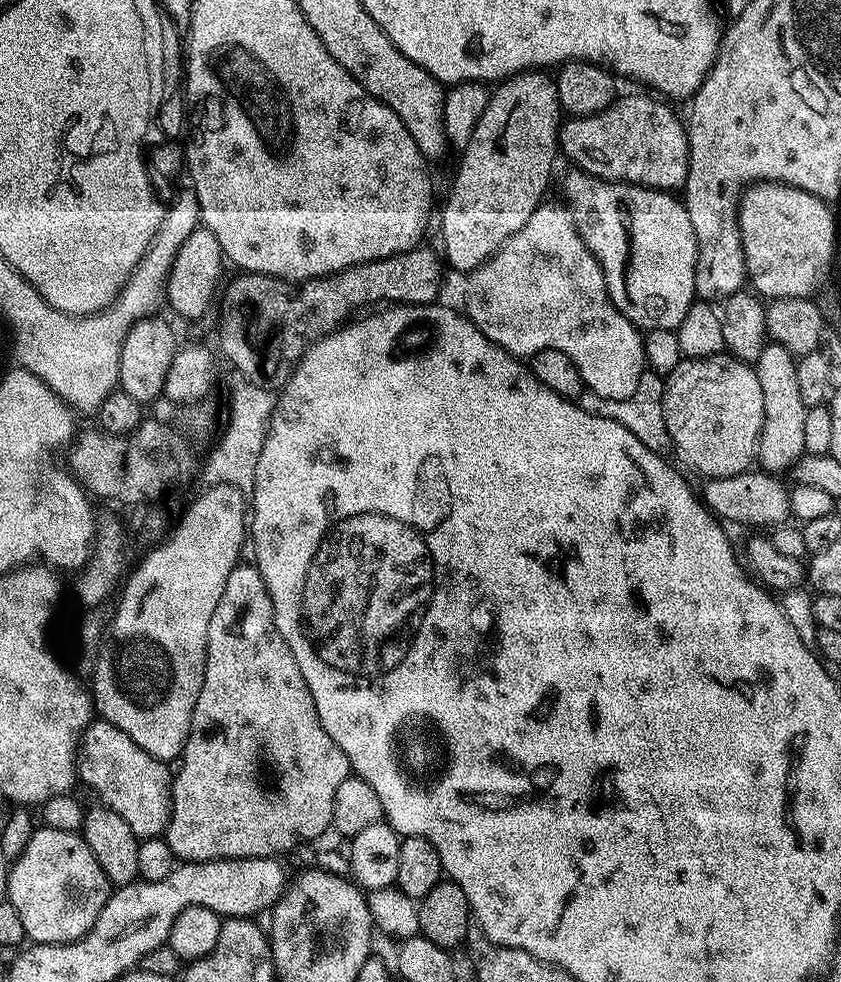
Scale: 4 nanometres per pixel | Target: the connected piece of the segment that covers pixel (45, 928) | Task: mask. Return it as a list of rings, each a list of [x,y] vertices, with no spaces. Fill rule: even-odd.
[[[37,827],[26,850],[22,850],[22,854],[16,857],[8,869],[6,898],[22,918],[25,937],[38,944],[71,944],[74,940],[81,940],[94,926],[94,922],[98,922],[98,914],[102,914],[109,895],[110,885],[102,866],[98,866],[83,835],[75,832]]]

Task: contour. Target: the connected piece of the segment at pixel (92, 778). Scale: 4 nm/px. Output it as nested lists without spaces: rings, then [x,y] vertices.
[[[93,719],[80,738],[76,758],[79,779],[101,796],[103,803],[126,818],[126,826],[137,838],[160,836],[168,827],[172,813],[173,773],[163,760],[155,760],[142,746],[122,734],[109,720]]]

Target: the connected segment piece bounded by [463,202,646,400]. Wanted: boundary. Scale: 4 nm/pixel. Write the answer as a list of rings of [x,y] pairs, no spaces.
[[[542,202],[534,210],[534,214],[530,214],[526,226],[522,226],[522,230],[518,230],[510,238],[506,238],[506,242],[489,258],[482,266],[475,268],[467,277],[468,293],[464,296],[463,307],[466,309],[468,319],[474,322],[474,326],[478,326],[478,330],[482,330],[482,334],[486,334],[486,338],[490,342],[494,342],[498,347],[504,348],[511,352],[517,358],[530,358],[538,350],[562,350],[562,354],[570,357],[570,362],[574,362],[574,366],[578,366],[578,374],[582,374],[584,379],[584,387],[587,391],[598,394],[602,398],[610,398],[611,400],[621,400],[622,398],[630,398],[630,394],[634,394],[634,390],[638,390],[638,382],[642,378],[642,374],[646,371],[646,353],[644,350],[644,336],[641,329],[635,324],[630,323],[625,316],[618,310],[618,306],[614,306],[614,302],[608,293],[606,286],[606,278],[602,274],[600,264],[594,258],[594,254],[586,246],[586,242],[580,237],[580,232],[576,228],[576,220],[572,217],[571,207],[560,204],[548,204]]]

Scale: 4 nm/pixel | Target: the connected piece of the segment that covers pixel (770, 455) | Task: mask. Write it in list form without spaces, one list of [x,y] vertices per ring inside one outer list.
[[[775,342],[764,345],[762,354],[754,365],[758,382],[762,382],[762,406],[764,407],[764,425],[760,435],[758,464],[769,473],[779,473],[779,468],[787,469],[801,456],[805,455],[806,409],[802,394],[798,391],[797,357],[786,346]]]

